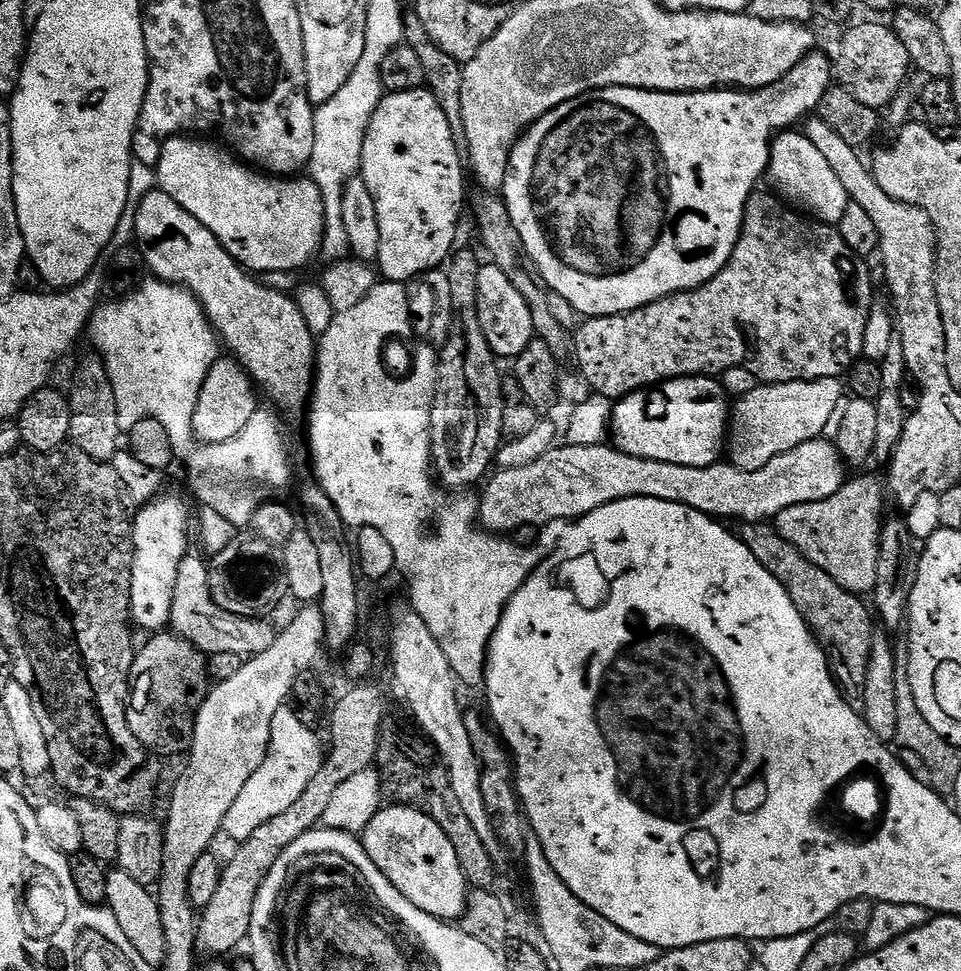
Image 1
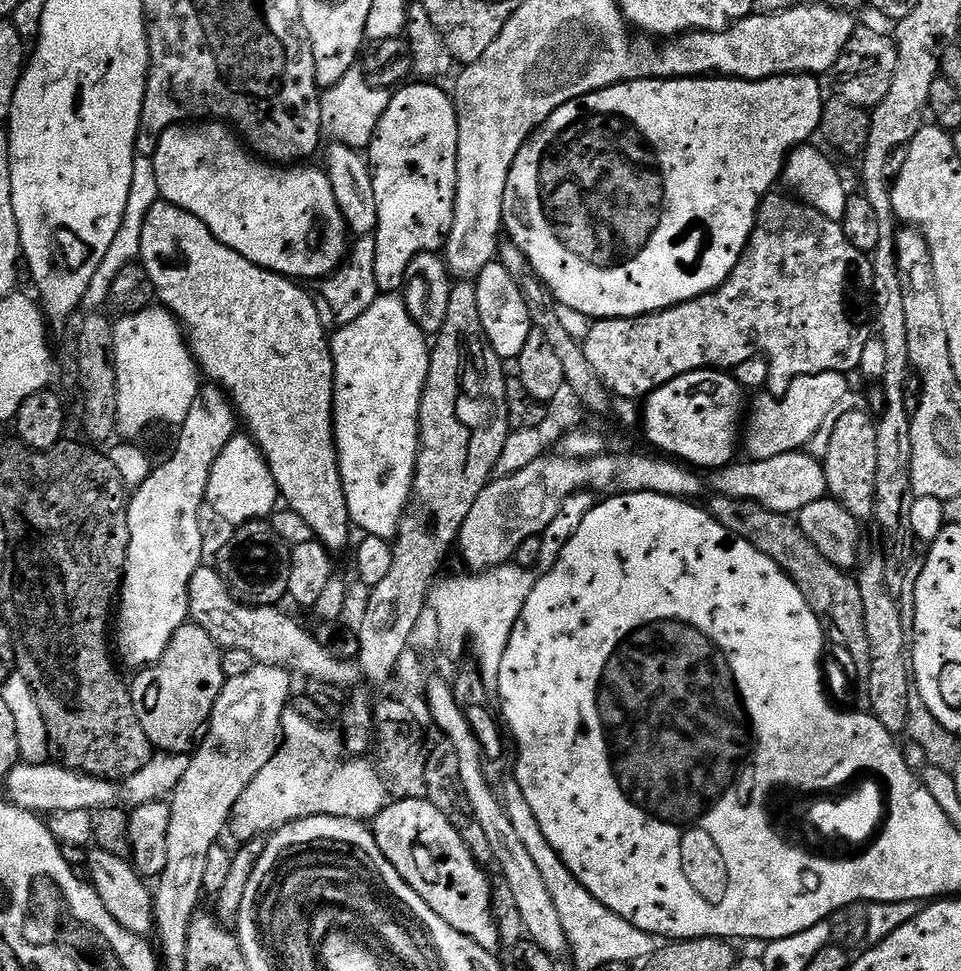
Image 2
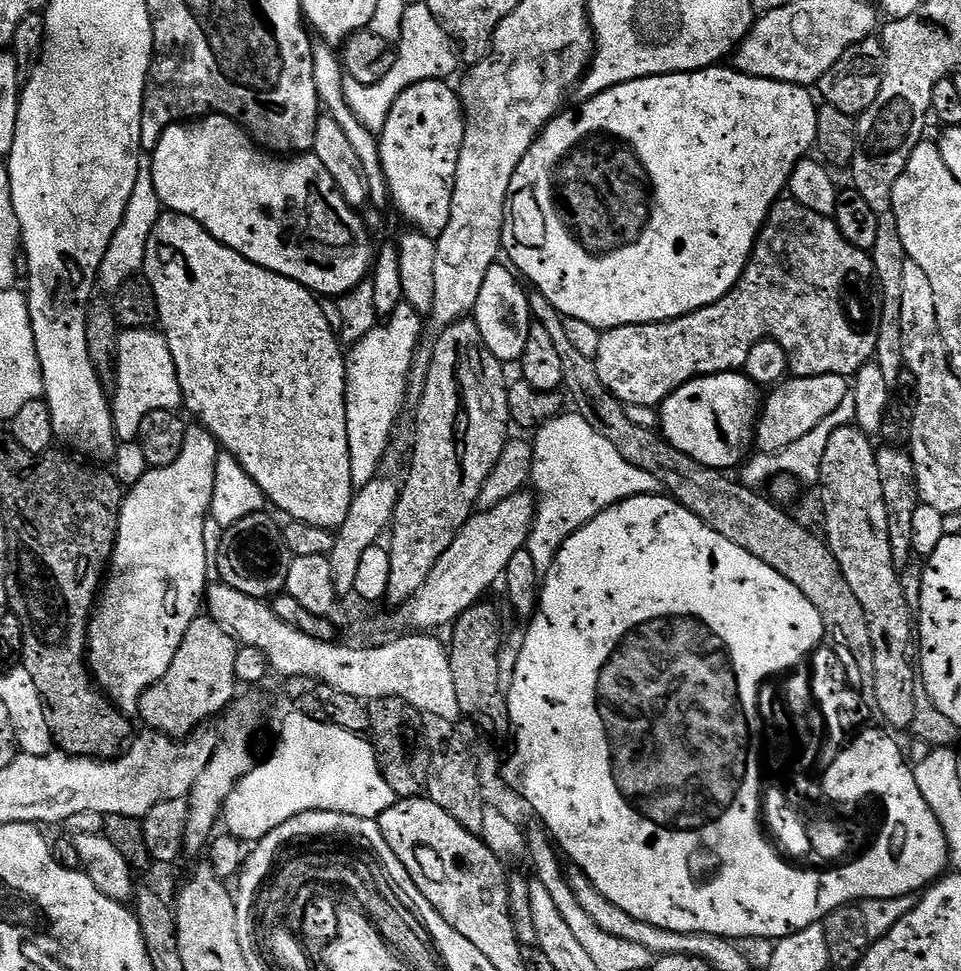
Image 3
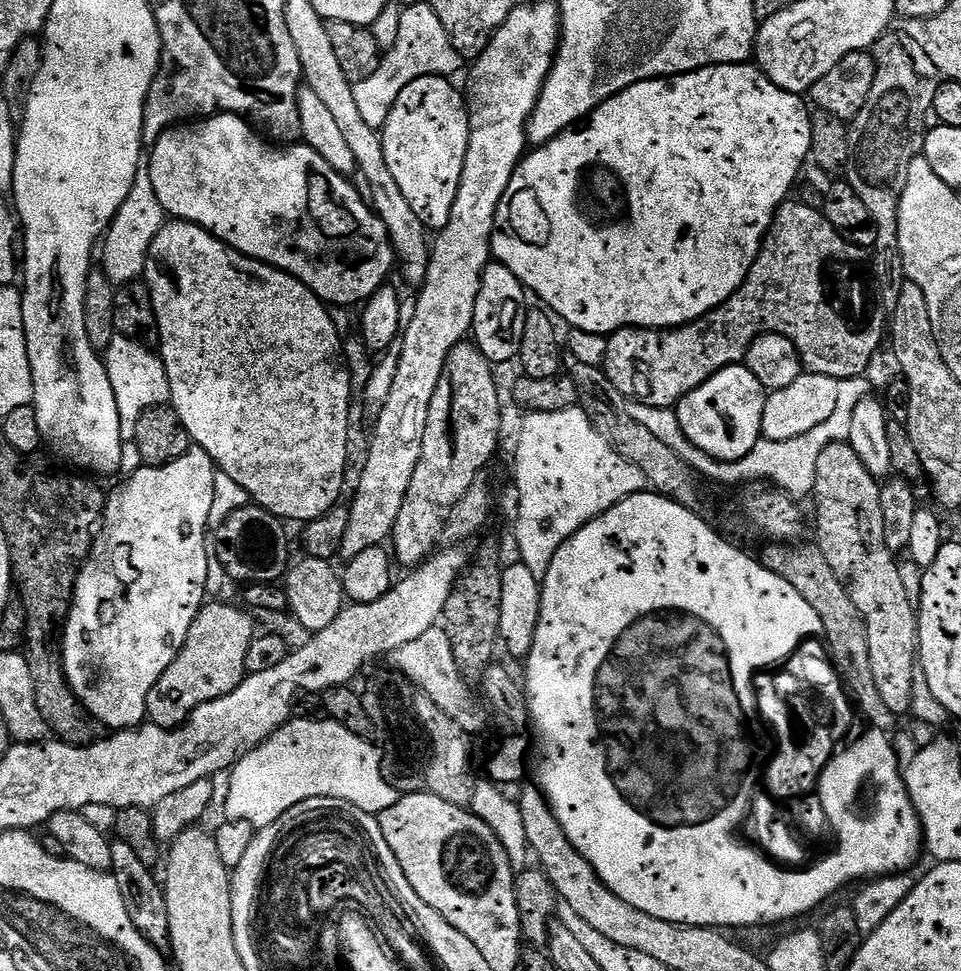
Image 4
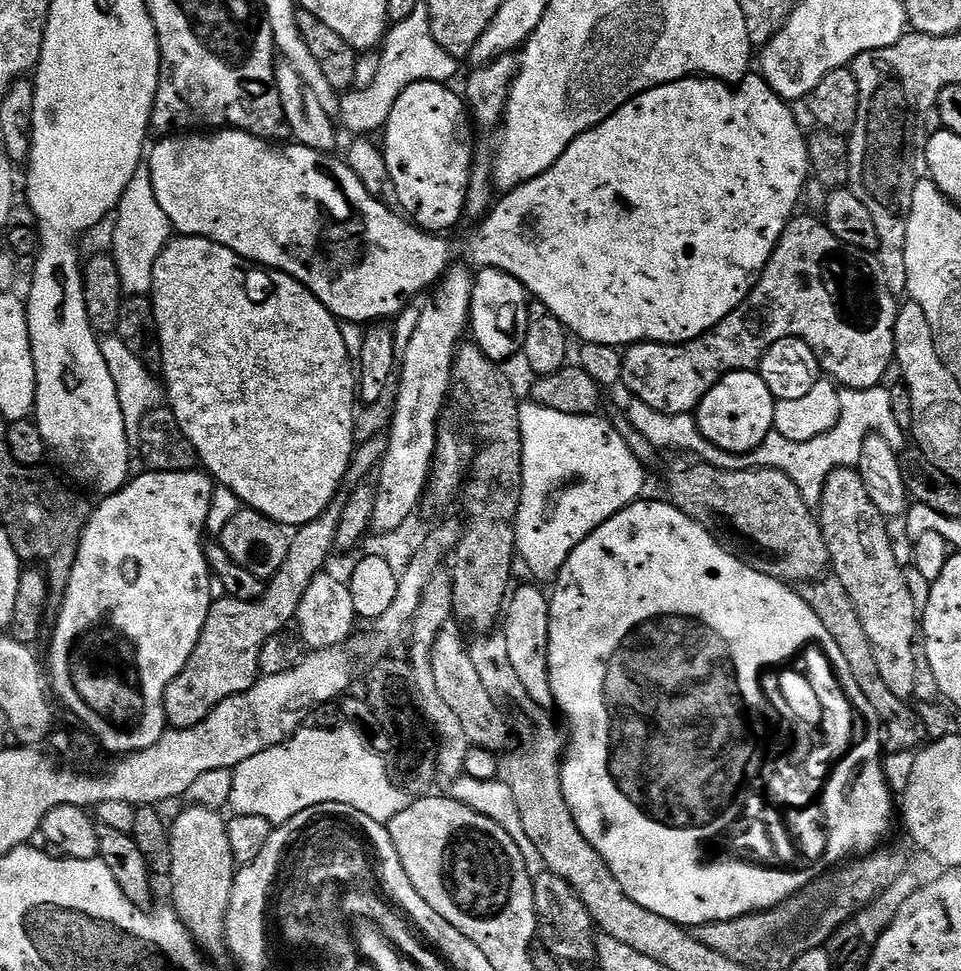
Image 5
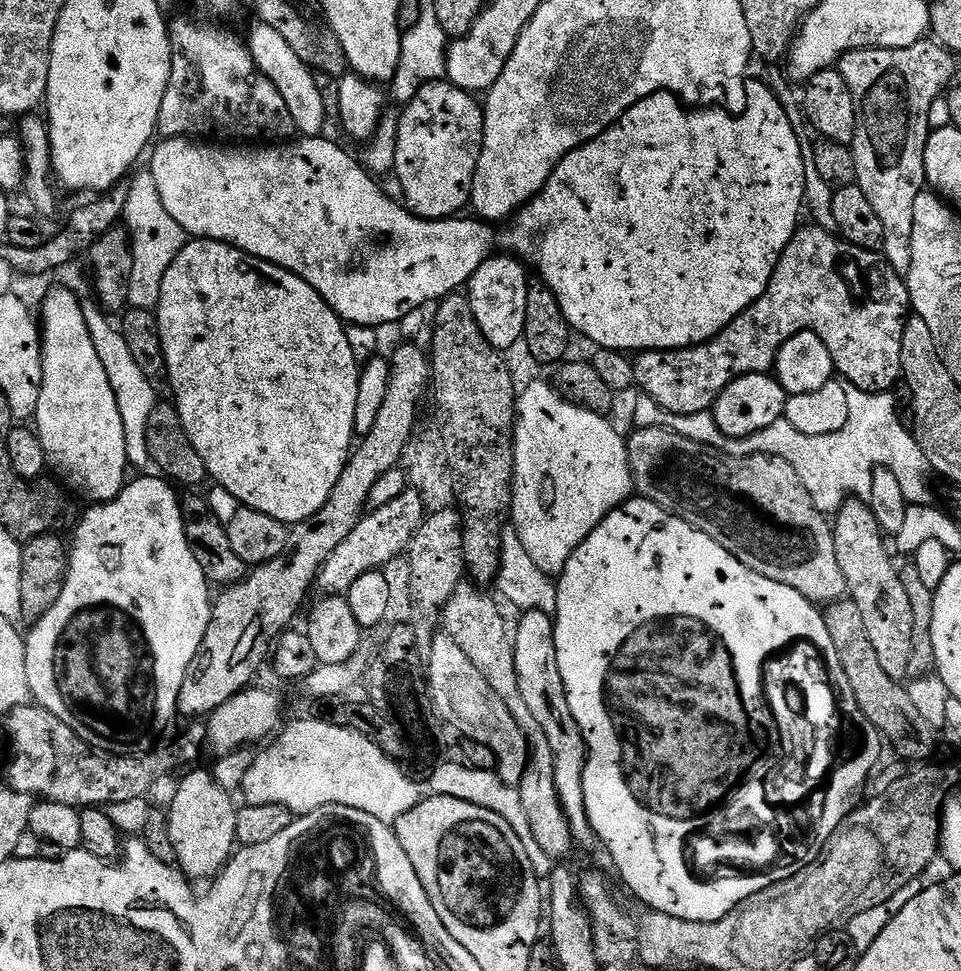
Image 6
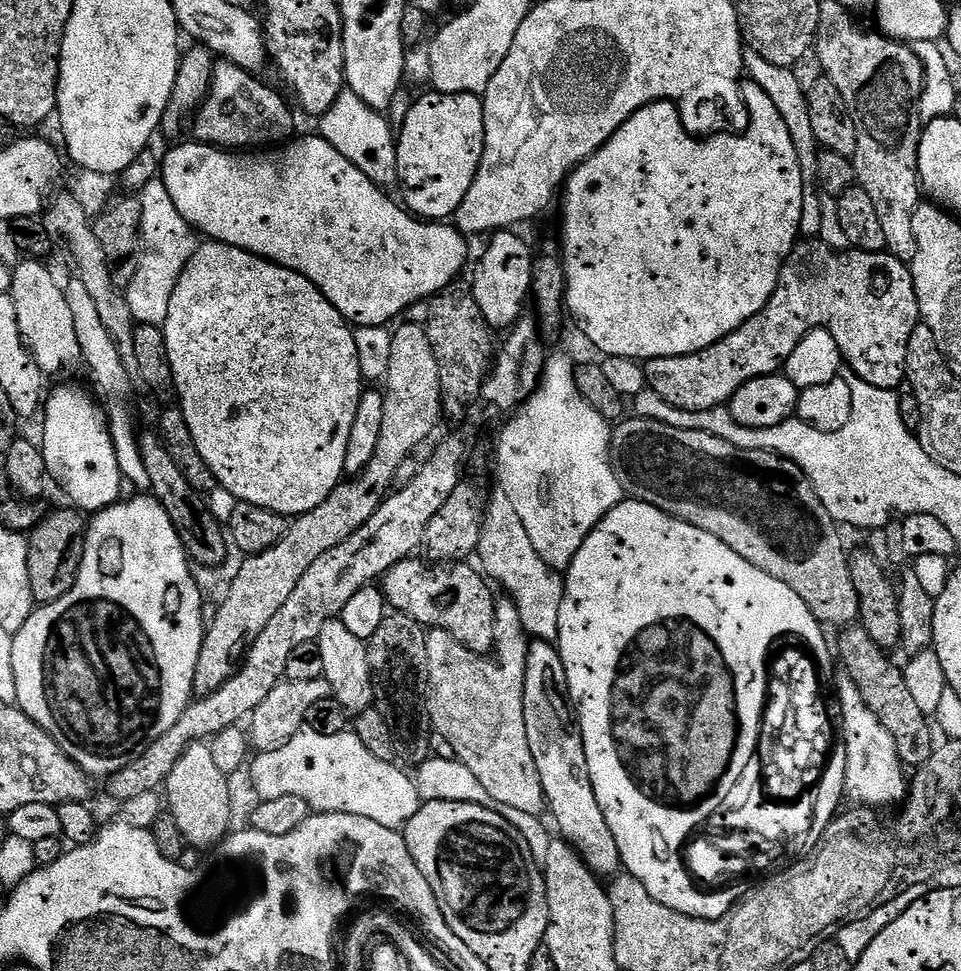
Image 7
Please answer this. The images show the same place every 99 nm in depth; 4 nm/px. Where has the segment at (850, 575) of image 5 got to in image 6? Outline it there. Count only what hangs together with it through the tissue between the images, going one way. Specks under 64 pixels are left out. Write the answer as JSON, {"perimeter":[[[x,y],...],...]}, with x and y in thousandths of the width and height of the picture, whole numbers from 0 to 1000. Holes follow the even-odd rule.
{"perimeter":[[[895,513],[878,516],[873,527],[869,528],[866,549],[868,566],[872,570],[872,583],[876,587],[876,595],[880,595],[881,613],[897,632],[897,642],[901,644],[901,653],[914,673],[914,682],[918,690],[926,694],[926,698],[940,701],[948,674],[951,637],[933,582],[928,582],[929,570],[926,564],[924,570],[920,561],[922,551],[904,520]]]}

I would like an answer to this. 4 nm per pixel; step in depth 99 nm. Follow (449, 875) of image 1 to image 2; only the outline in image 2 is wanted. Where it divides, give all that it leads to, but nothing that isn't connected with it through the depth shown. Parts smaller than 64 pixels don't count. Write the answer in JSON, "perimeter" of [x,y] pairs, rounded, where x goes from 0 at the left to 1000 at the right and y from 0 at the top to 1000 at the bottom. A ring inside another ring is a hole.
{"perimeter":[[[444,822],[414,824],[405,827],[385,849],[393,875],[418,900],[418,904],[456,941],[478,961],[487,963],[513,982],[521,979],[520,953],[512,939],[513,907],[508,907],[505,895],[491,883],[479,857],[472,855],[466,840]]]}

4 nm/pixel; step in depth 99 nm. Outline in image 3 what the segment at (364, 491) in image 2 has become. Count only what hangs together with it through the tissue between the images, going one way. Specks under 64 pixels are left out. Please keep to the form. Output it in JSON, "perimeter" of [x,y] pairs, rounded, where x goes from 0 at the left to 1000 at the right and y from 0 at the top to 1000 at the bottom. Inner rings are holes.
{"perimeter":[[[386,287],[379,288],[351,310],[356,329],[356,338],[352,343],[354,351],[360,356],[371,353],[360,367],[360,443],[366,477],[366,497],[378,501],[390,494],[396,485],[395,477],[404,465],[408,444],[420,424],[420,411],[426,411],[429,374],[438,357],[439,325],[427,314],[418,312],[399,331],[400,338],[389,338],[395,326],[389,314],[389,292]]]}

